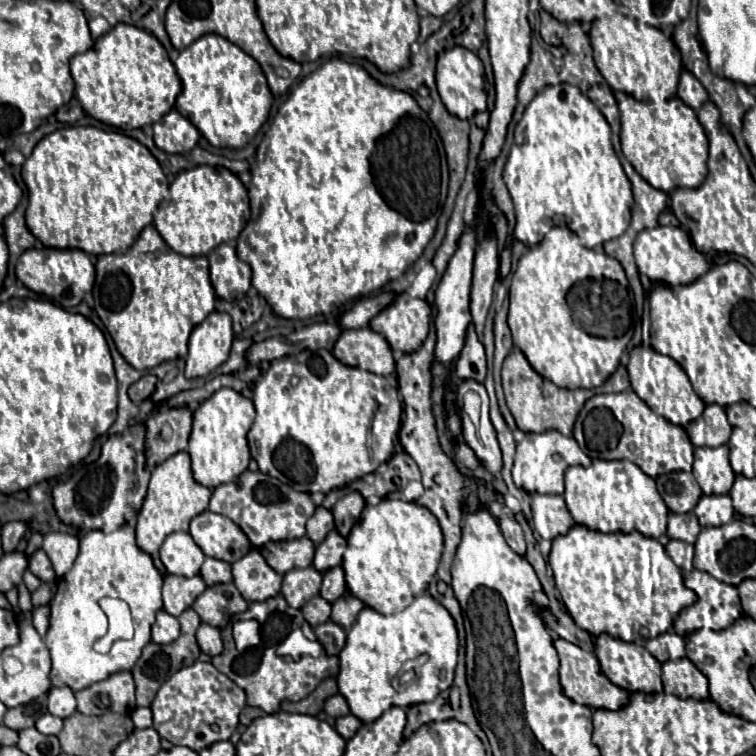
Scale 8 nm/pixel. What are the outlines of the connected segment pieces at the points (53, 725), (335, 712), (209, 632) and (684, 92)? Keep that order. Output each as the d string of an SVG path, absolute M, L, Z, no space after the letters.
M45 714L37 720L37 730L43 732L43 734L59 734L59 730L63 728L63 720L53 716L53 714Z
M335 694L335 696L329 696L323 704L323 710L331 716L331 718L339 718L339 716L347 716L349 714L349 708L347 708L347 700L343 700L343 696Z
M201 624L197 630L197 642L201 646L201 650L209 656L217 656L223 650L223 642L221 642L221 632L219 628L211 626L211 624Z
M687 70L681 72L677 94L693 110L699 110L701 104L709 98L707 96L707 90L703 88L703 84L699 84L699 80L695 80L695 76L691 76L691 72L687 72Z

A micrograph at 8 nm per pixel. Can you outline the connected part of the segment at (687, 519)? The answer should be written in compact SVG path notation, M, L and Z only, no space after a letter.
M693 512L687 514L669 514L669 524L667 524L667 536L669 538L677 538L677 540L685 540L685 542L695 542L697 534L699 534L701 526L699 520Z

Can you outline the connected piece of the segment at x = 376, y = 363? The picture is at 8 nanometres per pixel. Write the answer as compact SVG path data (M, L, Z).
M369 326L359 330L343 330L333 346L333 356L347 366L357 366L381 376L391 376L395 372L389 342Z

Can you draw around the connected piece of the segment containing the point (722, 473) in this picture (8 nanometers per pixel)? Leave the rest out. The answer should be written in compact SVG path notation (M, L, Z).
M729 446L695 448L695 454L697 460L693 464L693 476L703 494L727 494L735 480L735 472L729 464Z

